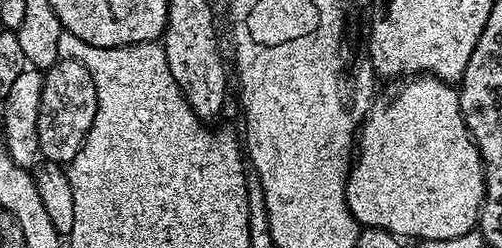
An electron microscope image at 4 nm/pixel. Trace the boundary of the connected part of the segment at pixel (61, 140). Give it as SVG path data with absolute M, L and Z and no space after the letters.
M60 59L51 69L43 73L43 86L41 87L41 111L37 117L37 139L41 139L41 151L48 162L56 165L66 166L75 158L77 151L87 138L89 127L93 127L93 119L97 115L97 87L81 67L81 63Z

